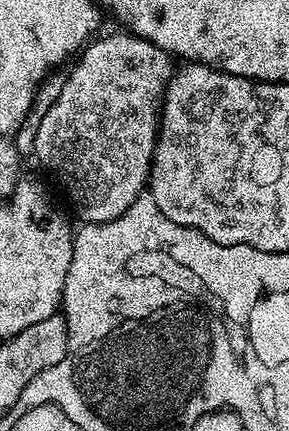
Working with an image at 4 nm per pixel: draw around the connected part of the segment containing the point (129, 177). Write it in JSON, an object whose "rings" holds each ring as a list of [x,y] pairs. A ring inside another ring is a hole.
{"rings":[[[128,30],[120,31],[121,32],[109,32],[106,36],[98,35],[96,38],[90,39],[88,43],[80,49],[79,55],[72,61],[72,63],[74,62],[73,69],[70,70],[69,76],[66,75],[64,77],[62,89],[59,90],[57,99],[55,102],[51,102],[50,109],[42,115],[42,120],[39,122],[34,136],[32,159],[37,159],[38,162],[57,179],[57,184],[65,191],[65,196],[69,199],[69,204],[73,207],[74,214],[81,219],[81,222],[89,226],[106,224],[115,218],[119,218],[135,203],[138,196],[146,191],[149,182],[149,168],[153,165],[153,151],[157,145],[159,105],[164,97],[165,87],[169,85],[169,80],[173,77],[175,71],[175,60],[169,52],[152,44],[146,37],[137,36],[134,32]]]}

